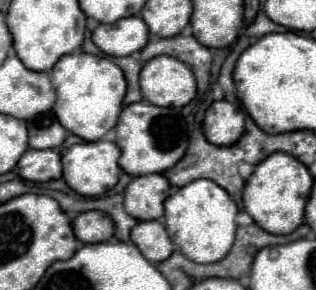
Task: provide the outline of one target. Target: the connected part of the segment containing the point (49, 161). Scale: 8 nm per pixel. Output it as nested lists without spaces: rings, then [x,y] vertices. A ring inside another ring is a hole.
[[[28,149],[18,161],[18,169],[22,179],[36,183],[46,183],[62,177],[60,155],[54,149],[44,149],[44,151]]]

